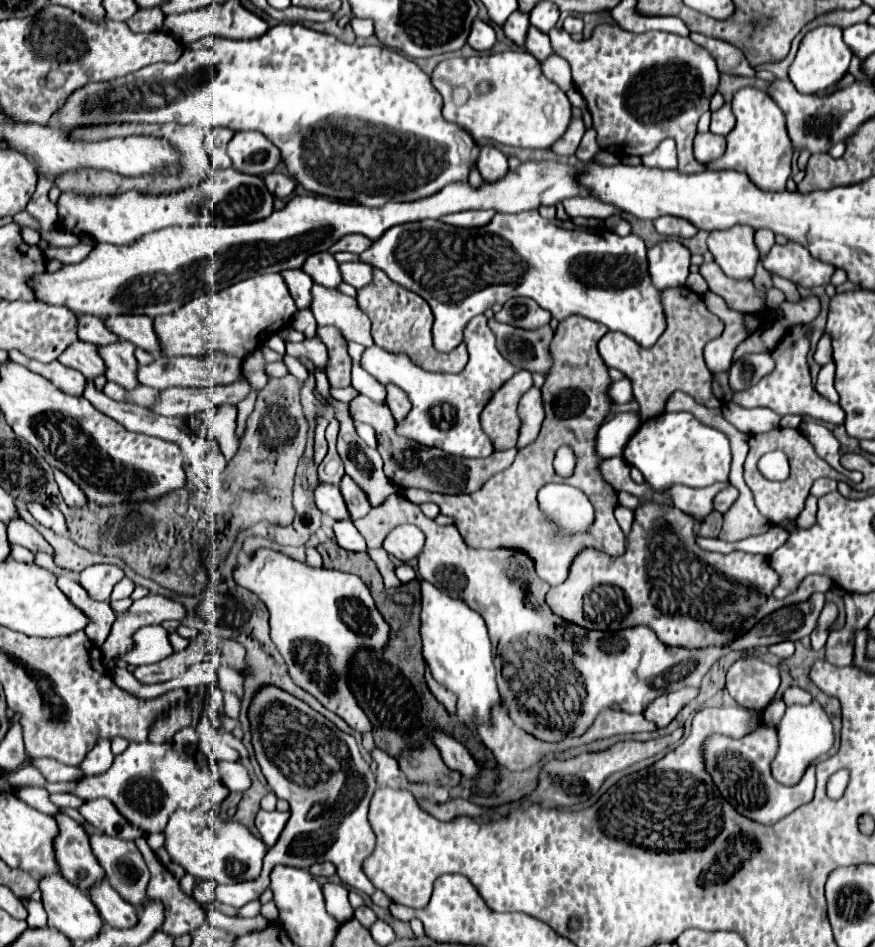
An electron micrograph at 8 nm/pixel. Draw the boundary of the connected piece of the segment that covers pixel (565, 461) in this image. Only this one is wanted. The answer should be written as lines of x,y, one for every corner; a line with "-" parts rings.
560,447
554,458
554,469
562,477
570,477
574,471
574,453
570,447

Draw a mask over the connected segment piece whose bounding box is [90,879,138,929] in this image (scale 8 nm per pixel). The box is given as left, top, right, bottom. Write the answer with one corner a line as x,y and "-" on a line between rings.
104,879
100,885
96,885
90,891
90,899
94,901
94,905
98,907
100,917
116,929
130,929
138,923
138,913
132,905
128,905
128,901
124,901

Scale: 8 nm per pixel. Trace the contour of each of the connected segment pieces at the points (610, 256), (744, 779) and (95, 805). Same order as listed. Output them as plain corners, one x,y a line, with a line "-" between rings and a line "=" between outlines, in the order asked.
538,211
516,215
498,213
488,225
476,229
462,229
436,219
396,225
388,229
384,237
374,241
372,249
360,255
360,261
382,269
392,281
426,299
434,313
434,347
442,353
448,353
462,343
464,329
472,317
482,315
494,303
504,303
518,295
534,299
558,321
564,321
570,315
582,315
606,325
610,331
620,331
632,337
642,347
652,347
666,327
660,291
650,283
646,245
640,237
620,237
606,227
574,229
572,223
562,225
558,221
542,219
=
766,725
758,727
756,731
748,733
742,739
718,735
712,737
712,741
706,745
708,771
712,773
712,779
716,781
716,787
720,789
722,797
730,801
736,807
736,811
762,825
772,825
782,817
790,815
792,811
796,811
800,805
810,803
810,799
814,799
814,789
816,789
814,765
808,767
808,771
804,773
802,781
796,787
784,787
778,781
774,781
770,773
768,747
776,747
776,731
=
108,799
86,801
78,811
82,813
82,817
90,825
94,825
96,829
100,829
106,835
120,837
120,839
126,839
126,841
136,841
138,837
146,835
146,831
140,831
132,823
128,825
128,821
124,817
120,817
118,809

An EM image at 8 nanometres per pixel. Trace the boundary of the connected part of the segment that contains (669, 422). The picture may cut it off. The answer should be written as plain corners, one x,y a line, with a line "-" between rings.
660,413
658,417
644,421
632,435
624,449
624,459
640,469
646,483
654,489
654,503
672,505
672,499
662,493
674,485
702,489
714,483
728,483
732,453
726,433
696,421
692,413

